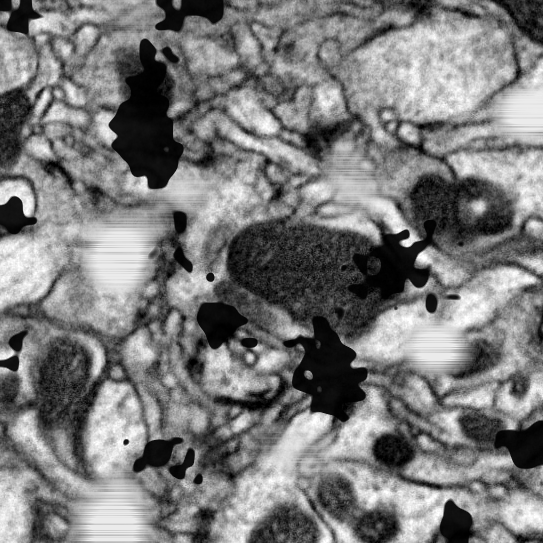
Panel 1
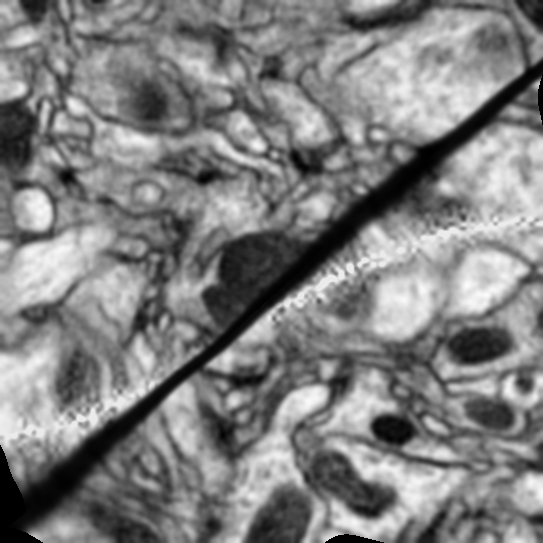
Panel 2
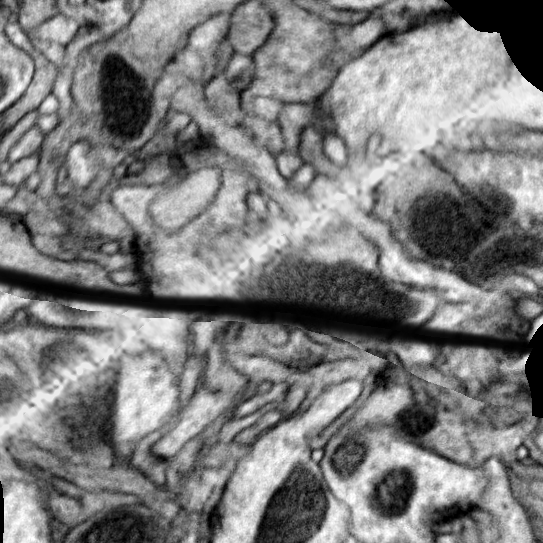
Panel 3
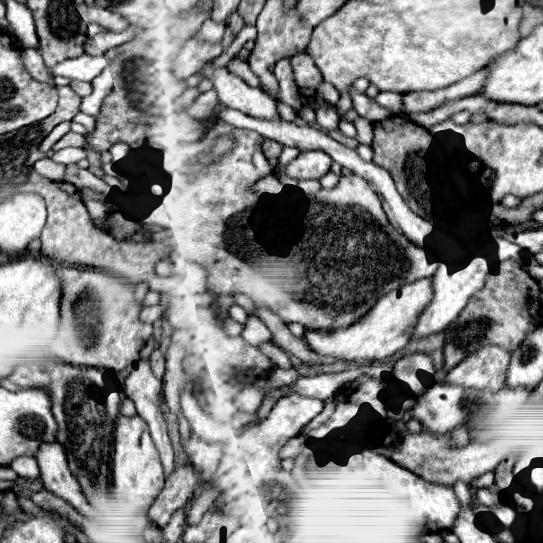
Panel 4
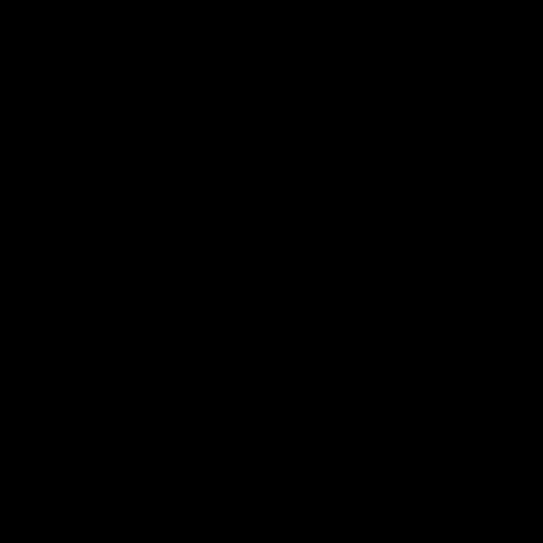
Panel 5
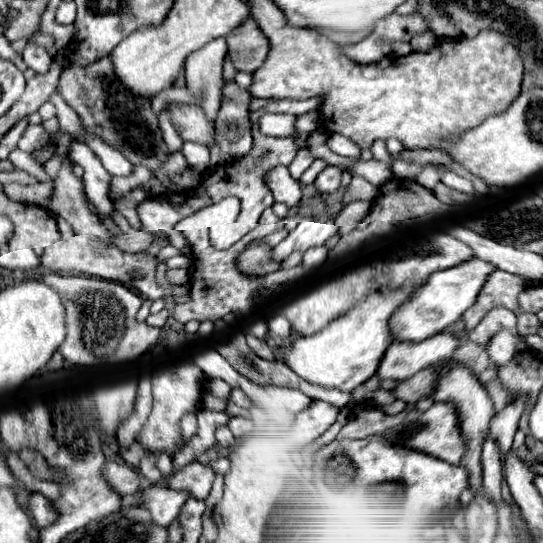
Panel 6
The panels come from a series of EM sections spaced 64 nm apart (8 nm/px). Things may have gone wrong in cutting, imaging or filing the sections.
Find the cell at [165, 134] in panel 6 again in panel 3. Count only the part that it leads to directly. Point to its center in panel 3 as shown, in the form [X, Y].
[164, 87]

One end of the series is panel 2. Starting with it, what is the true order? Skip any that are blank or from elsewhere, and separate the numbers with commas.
2, 1, 4, 3, 6

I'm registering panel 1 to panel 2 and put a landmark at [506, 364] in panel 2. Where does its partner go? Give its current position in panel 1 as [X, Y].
[501, 374]

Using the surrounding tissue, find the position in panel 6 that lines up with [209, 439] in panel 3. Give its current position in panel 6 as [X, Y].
[190, 430]

